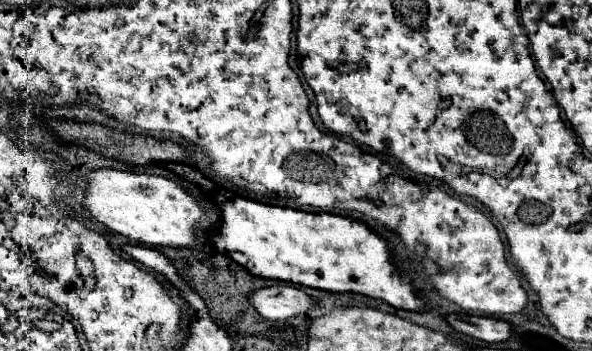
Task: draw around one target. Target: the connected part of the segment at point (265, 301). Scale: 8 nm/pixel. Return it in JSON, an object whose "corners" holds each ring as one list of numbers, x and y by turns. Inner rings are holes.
{"corners":[[284,284,254,290,248,296,248,302,268,320,286,320,298,314,306,314,314,304,306,292]]}

